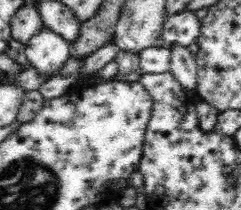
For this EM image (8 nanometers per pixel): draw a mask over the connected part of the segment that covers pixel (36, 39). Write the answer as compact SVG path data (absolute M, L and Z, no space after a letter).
M46 26L39 34L28 40L25 49L30 66L40 76L46 78L46 81L56 79L60 69L66 65L66 61L72 55L70 44L58 34L52 33Z

